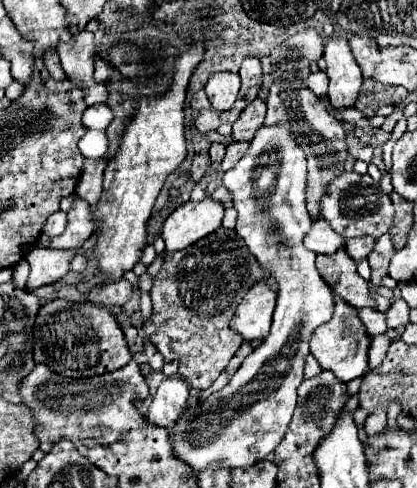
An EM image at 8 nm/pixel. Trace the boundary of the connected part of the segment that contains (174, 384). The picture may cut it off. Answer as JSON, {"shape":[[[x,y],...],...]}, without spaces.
{"shape":[[[167,377],[153,393],[153,401],[147,409],[147,421],[159,427],[171,429],[183,415],[189,397],[189,385],[181,377]]]}

